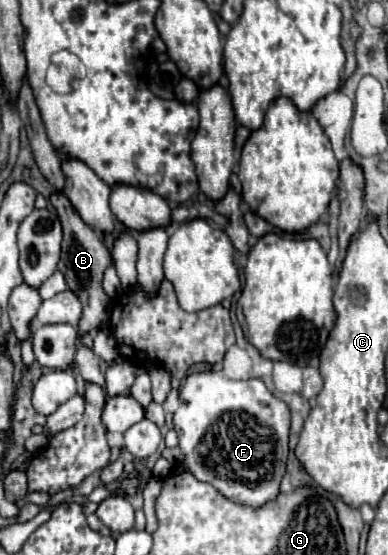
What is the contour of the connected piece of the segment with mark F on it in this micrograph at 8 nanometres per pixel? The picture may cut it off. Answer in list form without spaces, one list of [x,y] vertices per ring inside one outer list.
[[[222,371],[192,373],[180,389],[174,429],[188,471],[244,507],[264,507],[278,497],[288,461],[290,409],[260,379],[232,381]]]

